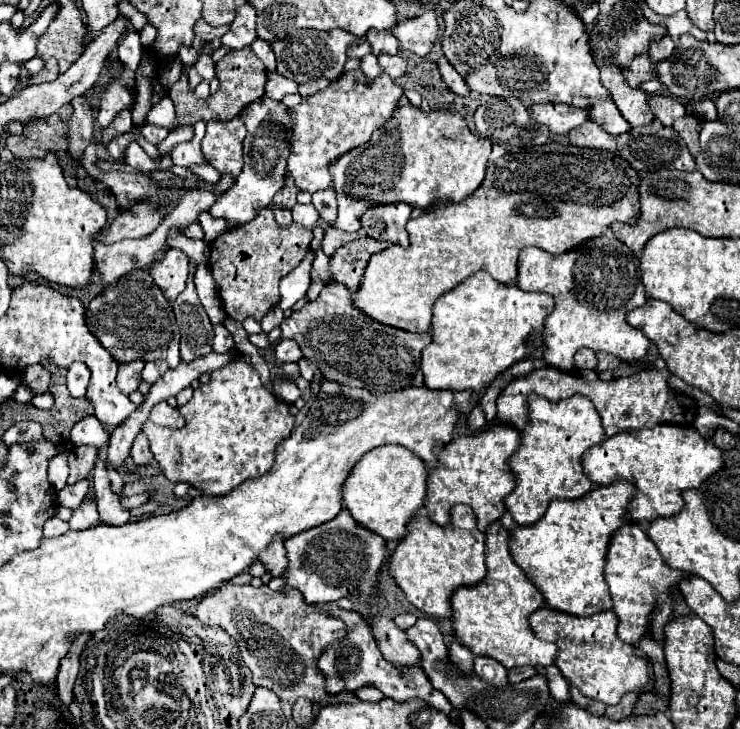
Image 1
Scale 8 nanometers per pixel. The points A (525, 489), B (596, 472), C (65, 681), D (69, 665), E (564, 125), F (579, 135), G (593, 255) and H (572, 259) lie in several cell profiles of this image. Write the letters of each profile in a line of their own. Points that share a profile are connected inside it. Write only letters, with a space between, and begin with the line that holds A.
A
B
C D
E
F
G H

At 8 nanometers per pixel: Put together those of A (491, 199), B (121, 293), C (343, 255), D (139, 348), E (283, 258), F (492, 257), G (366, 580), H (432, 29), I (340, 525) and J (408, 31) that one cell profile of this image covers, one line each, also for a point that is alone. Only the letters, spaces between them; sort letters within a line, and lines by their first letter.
A F
B D
C
E
G I
H J

